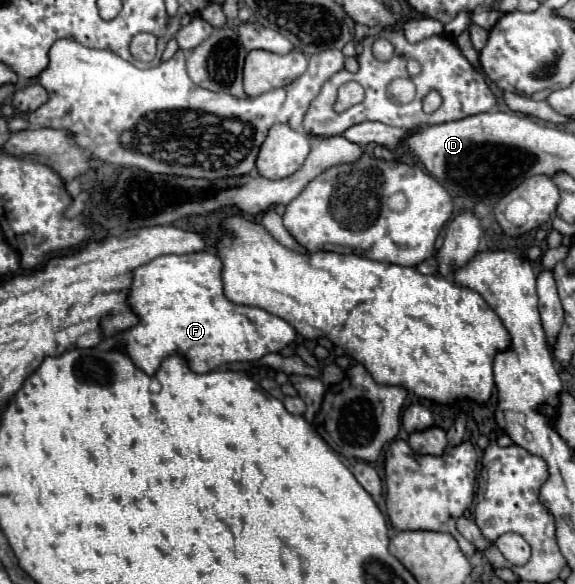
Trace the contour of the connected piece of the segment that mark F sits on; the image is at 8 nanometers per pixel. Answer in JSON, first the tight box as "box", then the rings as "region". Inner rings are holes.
{"box":[118,251,296,375],"region":[[[198,251],[190,255],[162,255],[134,271],[134,283],[128,303],[140,317],[140,325],[124,333],[118,347],[128,353],[128,357],[132,359],[132,363],[136,363],[136,367],[140,367],[148,375],[154,375],[166,355],[184,353],[192,371],[208,373],[226,363],[258,361],[264,355],[278,353],[296,341],[296,331],[284,319],[270,315],[260,307],[232,303],[224,295],[222,267],[224,265],[218,255],[208,251]]]}

